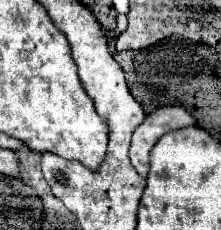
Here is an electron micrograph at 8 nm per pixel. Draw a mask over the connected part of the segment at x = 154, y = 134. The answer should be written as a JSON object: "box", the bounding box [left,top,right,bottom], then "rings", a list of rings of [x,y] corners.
{"box":[130,107,196,177],"rings":[[[158,107],[146,119],[136,127],[132,133],[132,147],[130,147],[130,161],[134,169],[146,177],[148,175],[148,155],[154,143],[166,133],[174,131],[178,127],[188,127],[194,125],[196,119],[184,109],[184,107]]]}

